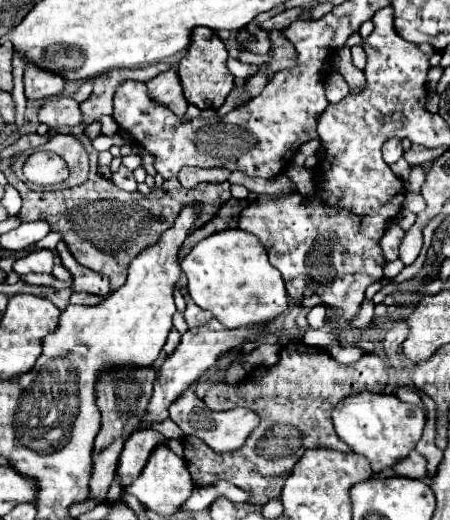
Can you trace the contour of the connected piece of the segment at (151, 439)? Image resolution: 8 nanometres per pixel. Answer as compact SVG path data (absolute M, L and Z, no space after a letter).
M152 428L150 430L136 430L126 440L118 470L116 470L120 474L124 486L132 484L140 476L140 470L146 466L152 450L156 450L156 446L160 446L160 444L166 444L166 438Z

